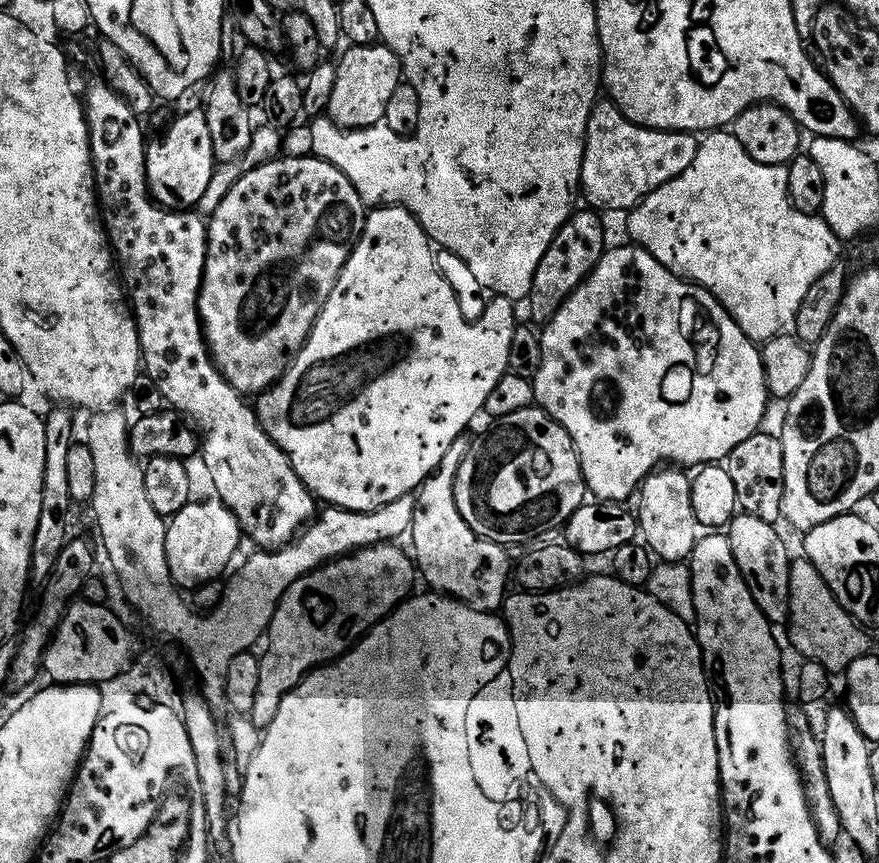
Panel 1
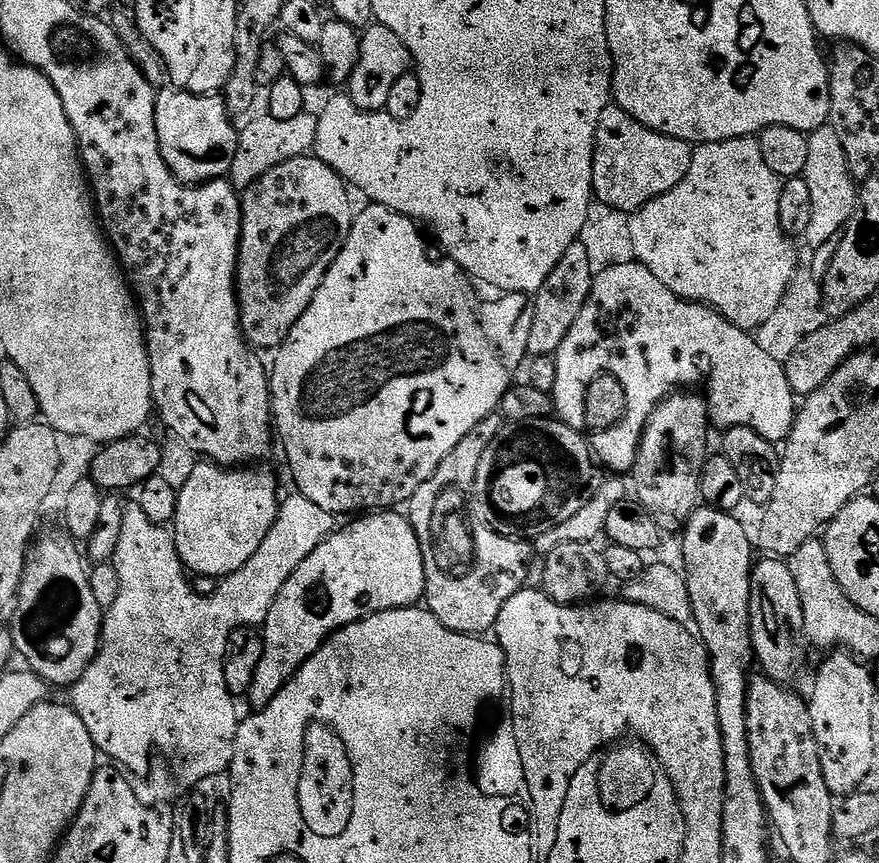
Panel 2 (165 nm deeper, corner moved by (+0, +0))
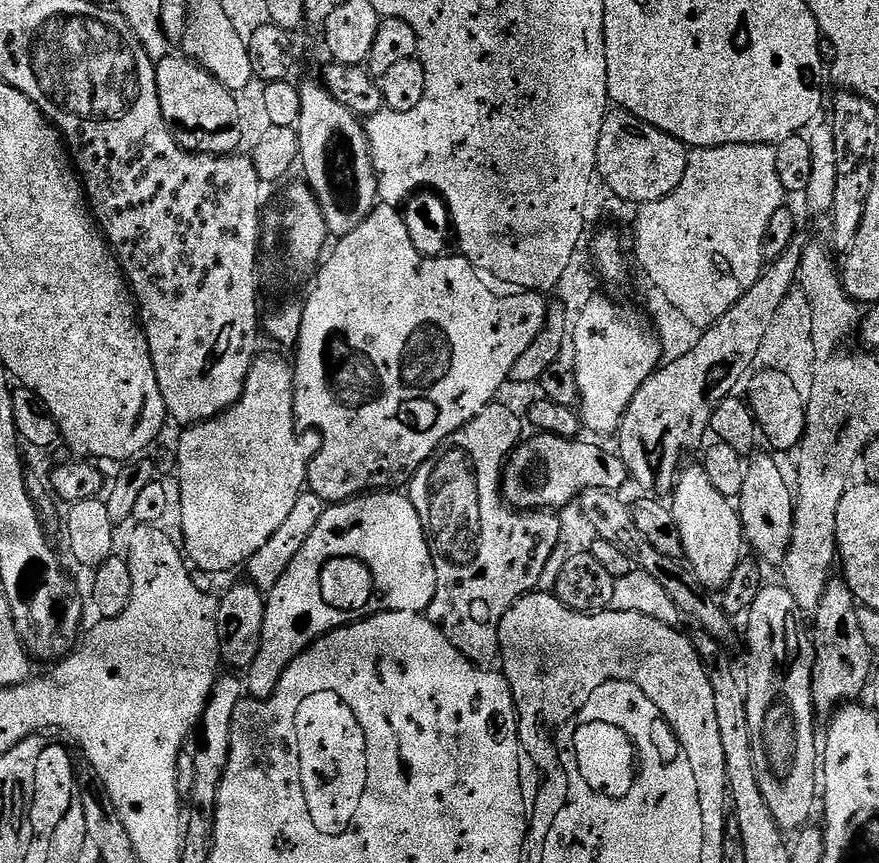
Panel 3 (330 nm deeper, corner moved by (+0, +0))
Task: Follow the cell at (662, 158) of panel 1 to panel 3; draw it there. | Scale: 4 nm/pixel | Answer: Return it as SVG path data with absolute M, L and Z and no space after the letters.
M623 110L609 111L608 116L602 122L602 134L598 138L598 150L596 151L596 170L599 179L604 179L604 184L620 200L629 200L633 206L658 202L669 196L682 182L682 174L686 174L688 165L688 145L642 122L634 114Z

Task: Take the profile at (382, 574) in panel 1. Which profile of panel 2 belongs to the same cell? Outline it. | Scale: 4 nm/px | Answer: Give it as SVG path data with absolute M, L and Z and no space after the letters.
M377 510L371 514L361 515L359 518L353 520L356 520L353 524L348 524L345 528L344 525L337 527L336 531L331 532L314 550L314 554L310 554L310 558L306 558L306 562L302 562L302 566L298 566L298 570L294 570L294 574L290 574L290 578L286 578L286 586L282 586L282 590L278 590L278 598L274 598L274 606L270 606L270 614L265 618L263 623L264 653L262 654L262 662L258 662L258 670L254 670L254 682L250 686L246 697L247 703L250 702L253 704L251 706L253 709L259 710L266 707L291 682L292 677L300 671L300 667L328 641L328 637L332 633L338 632L341 628L350 626L354 622L364 620L374 612L385 612L386 610L394 610L395 608L411 608L419 605L424 600L424 563L422 562L422 550L407 515L401 514L396 510Z

